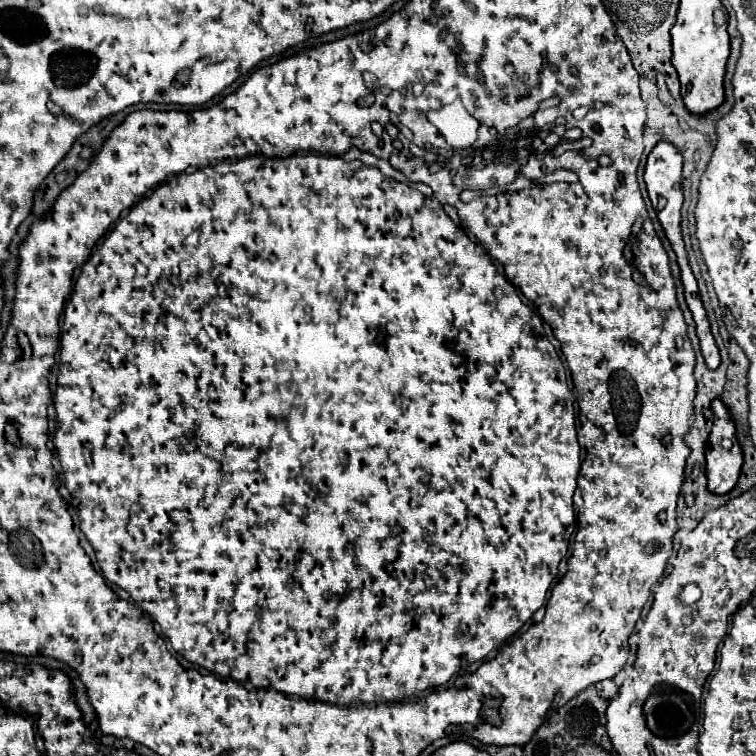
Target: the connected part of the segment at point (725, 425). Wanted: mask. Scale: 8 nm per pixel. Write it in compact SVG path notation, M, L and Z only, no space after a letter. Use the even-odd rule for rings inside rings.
M721 399L711 403L713 409L713 429L709 435L709 449L707 449L707 485L713 493L723 495L737 485L741 465L743 465L743 451L735 435L735 423Z

